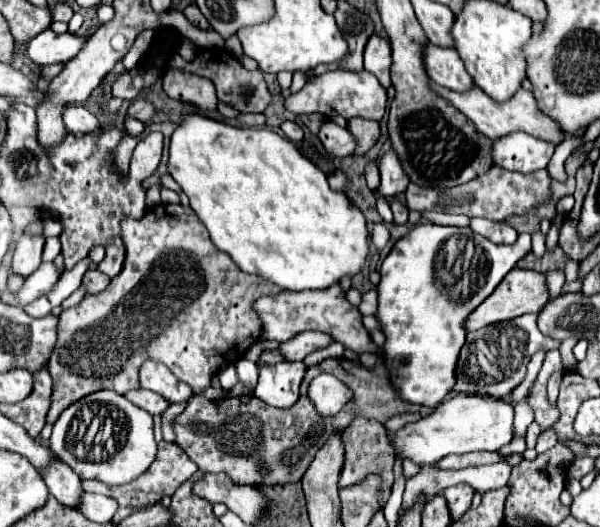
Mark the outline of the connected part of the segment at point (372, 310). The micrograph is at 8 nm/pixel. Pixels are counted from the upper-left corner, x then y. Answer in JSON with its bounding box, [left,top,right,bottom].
[360,289,378,315]

